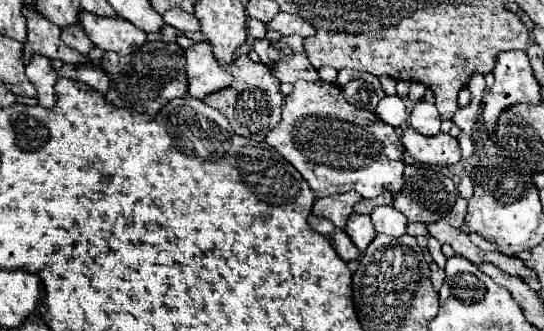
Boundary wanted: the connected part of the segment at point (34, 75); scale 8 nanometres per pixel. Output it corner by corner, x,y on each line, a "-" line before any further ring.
35,54
33,60
31,60
31,64
27,66
25,74
33,82
33,86
37,88
37,100
39,100
39,104
43,108
53,108
55,102
57,102
57,96
55,96
55,90
53,90
57,74
51,68
51,62
47,58
41,58
39,54

